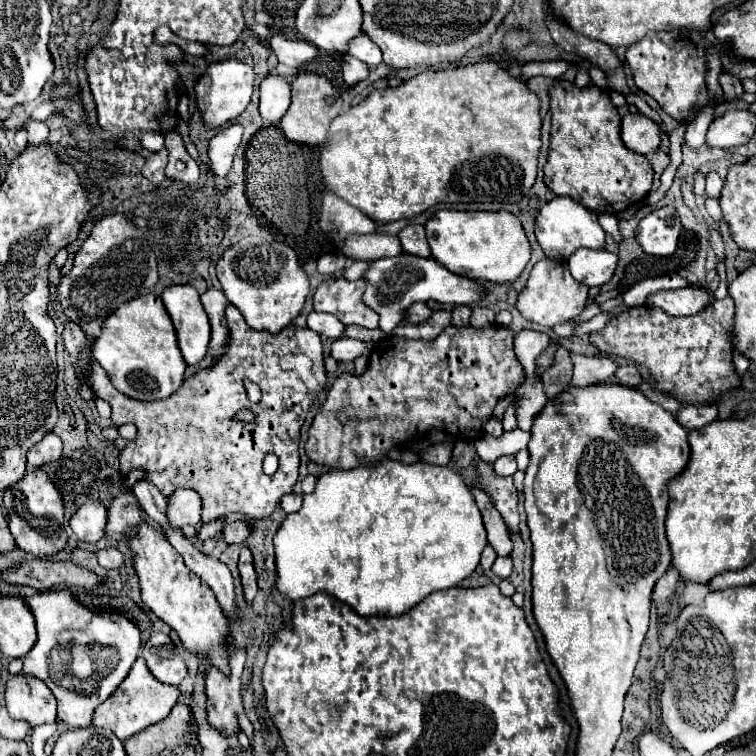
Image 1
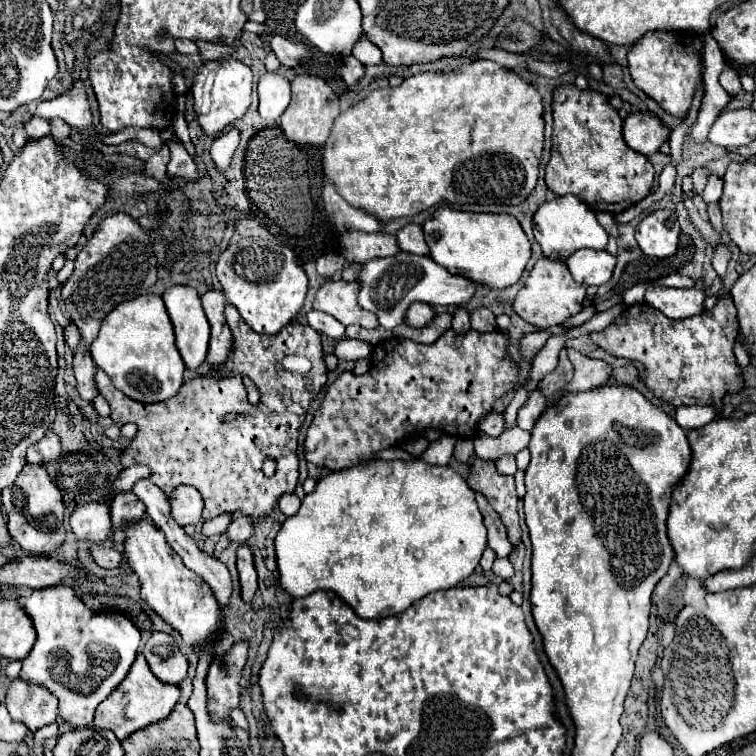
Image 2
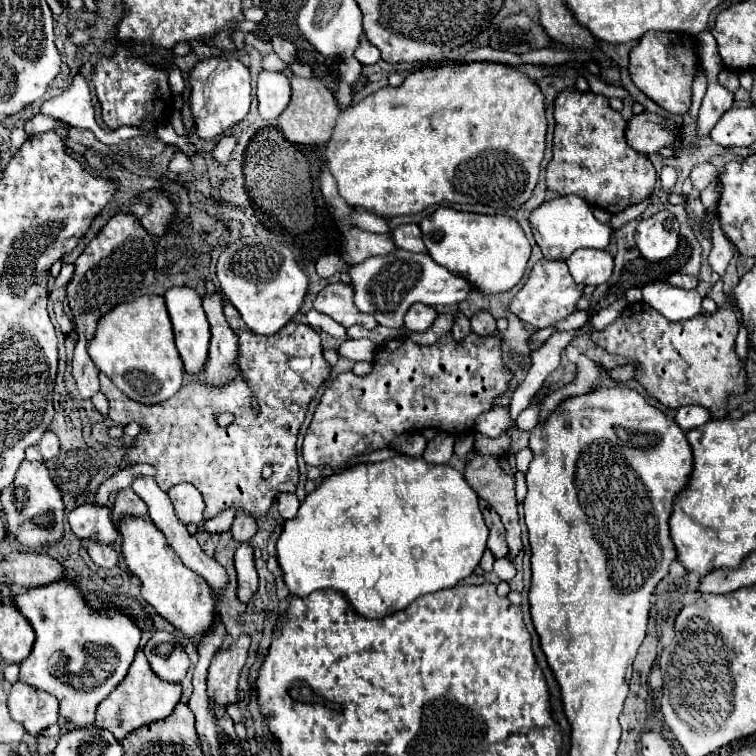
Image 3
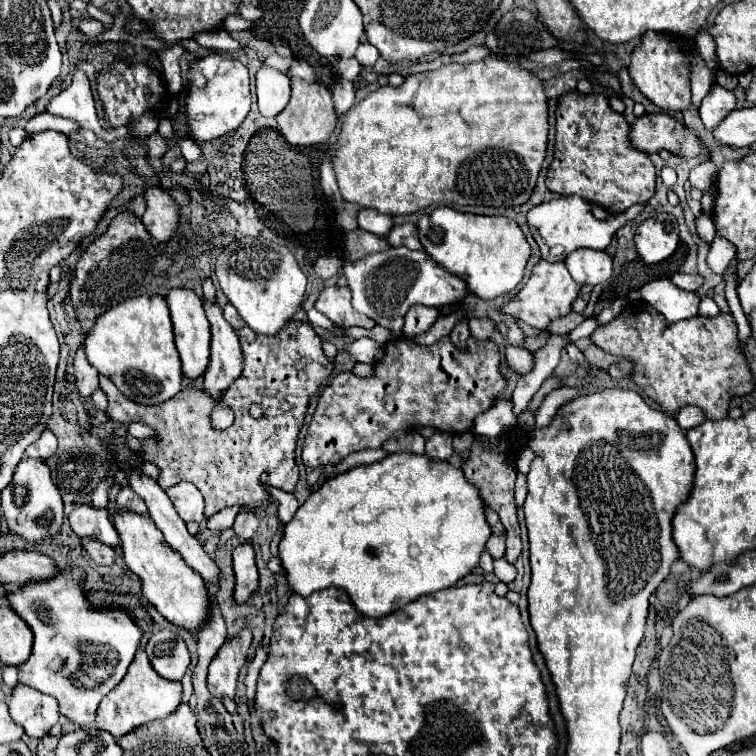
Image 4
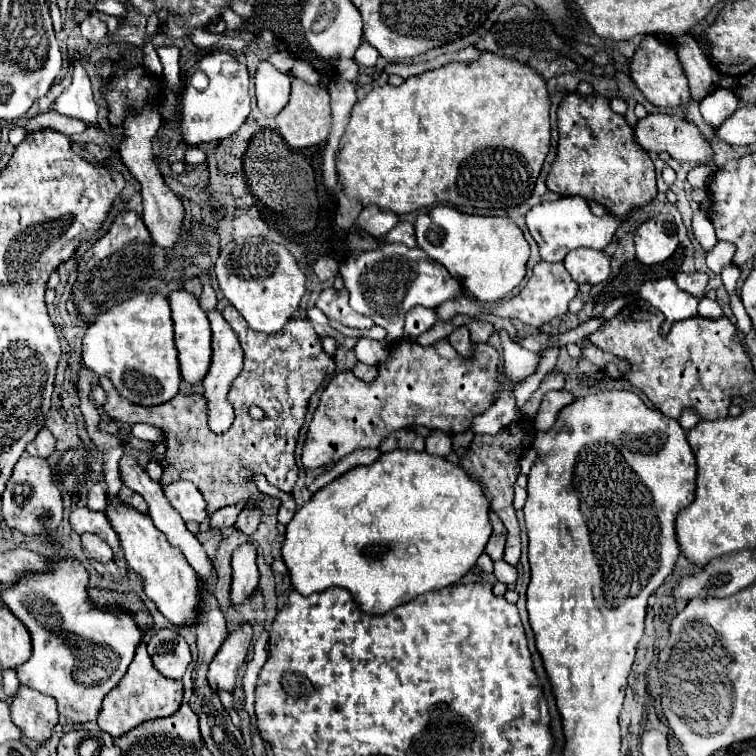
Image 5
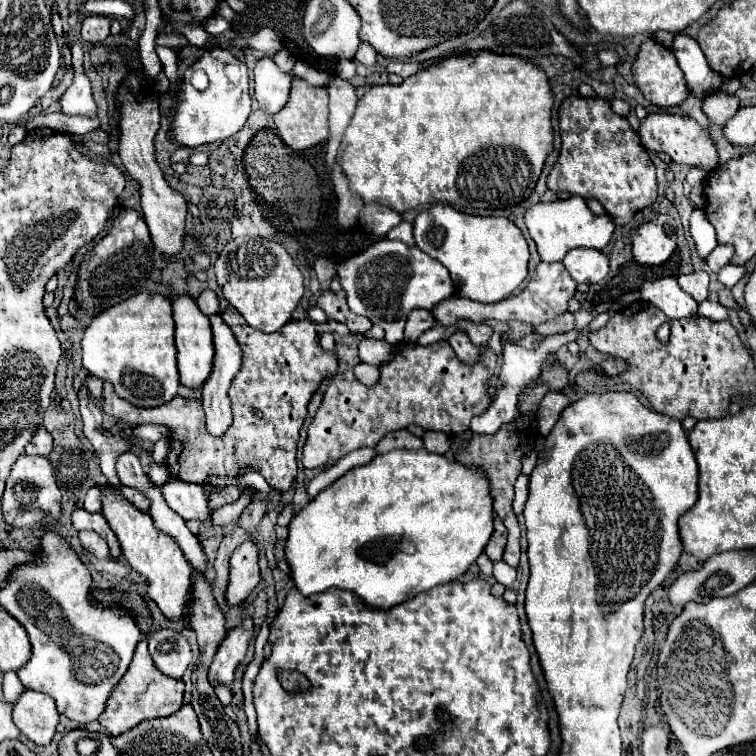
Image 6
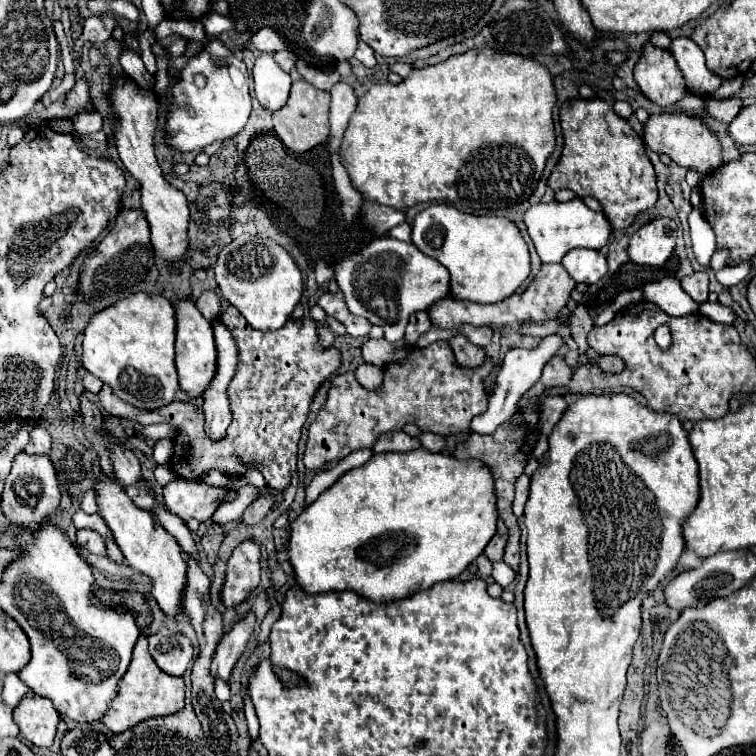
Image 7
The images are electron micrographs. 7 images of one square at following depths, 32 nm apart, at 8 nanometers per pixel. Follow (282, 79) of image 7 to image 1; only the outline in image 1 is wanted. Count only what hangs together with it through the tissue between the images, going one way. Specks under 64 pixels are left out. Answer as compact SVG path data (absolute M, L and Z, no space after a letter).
M268 76L260 84L260 116L272 124L280 122L290 106L290 84L280 76Z

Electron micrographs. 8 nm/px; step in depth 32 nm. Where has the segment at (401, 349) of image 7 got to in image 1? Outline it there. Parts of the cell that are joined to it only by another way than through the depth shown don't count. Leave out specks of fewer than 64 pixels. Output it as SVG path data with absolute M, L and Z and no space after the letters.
M338 338L338 340L332 342L330 356L332 356L336 362L352 362L354 358L358 358L358 356L362 356L362 354L368 354L364 342L350 340L350 338Z

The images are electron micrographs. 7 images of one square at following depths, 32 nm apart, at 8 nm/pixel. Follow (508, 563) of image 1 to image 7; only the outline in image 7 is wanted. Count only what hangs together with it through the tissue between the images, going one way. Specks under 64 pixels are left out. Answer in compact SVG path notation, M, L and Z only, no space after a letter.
M496 562L494 570L492 570L492 578L500 584L500 586L510 586L516 578L516 572L506 564L506 562Z

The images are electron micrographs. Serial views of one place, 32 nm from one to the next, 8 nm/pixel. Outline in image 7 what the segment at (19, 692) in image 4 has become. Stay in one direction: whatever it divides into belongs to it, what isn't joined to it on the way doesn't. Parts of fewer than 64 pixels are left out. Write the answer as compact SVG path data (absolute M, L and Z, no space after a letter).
M28 692L14 708L14 722L26 740L34 746L48 748L54 742L60 714L56 712L52 700L36 692Z

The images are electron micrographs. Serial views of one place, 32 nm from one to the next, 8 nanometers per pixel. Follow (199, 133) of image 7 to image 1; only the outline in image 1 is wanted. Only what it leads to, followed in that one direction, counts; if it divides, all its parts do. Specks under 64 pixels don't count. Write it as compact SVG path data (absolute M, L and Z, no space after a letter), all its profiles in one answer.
M228 58L228 60L222 60L222 62L212 62L196 84L198 110L202 112L204 122L210 128L218 128L224 122L234 120L250 104L252 90L254 90L254 70L252 70L252 66L248 66L240 60L234 60L234 58Z

